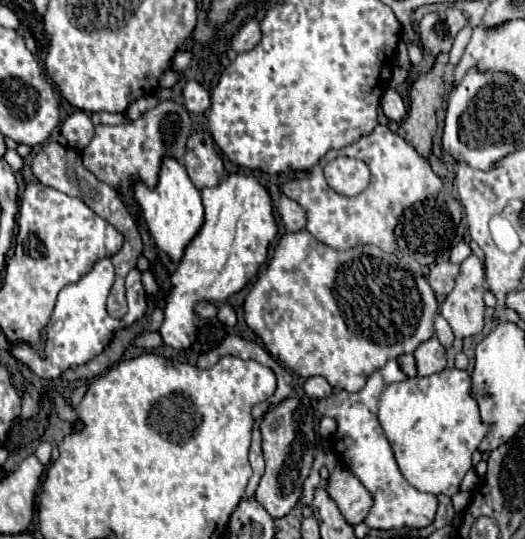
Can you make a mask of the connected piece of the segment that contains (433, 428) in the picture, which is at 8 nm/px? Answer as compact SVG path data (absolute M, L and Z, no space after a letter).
M458 368L406 378L382 392L378 422L392 444L402 474L420 492L454 496L464 474L472 468L472 454L486 436L486 424L478 420L478 404L468 392L470 374Z

